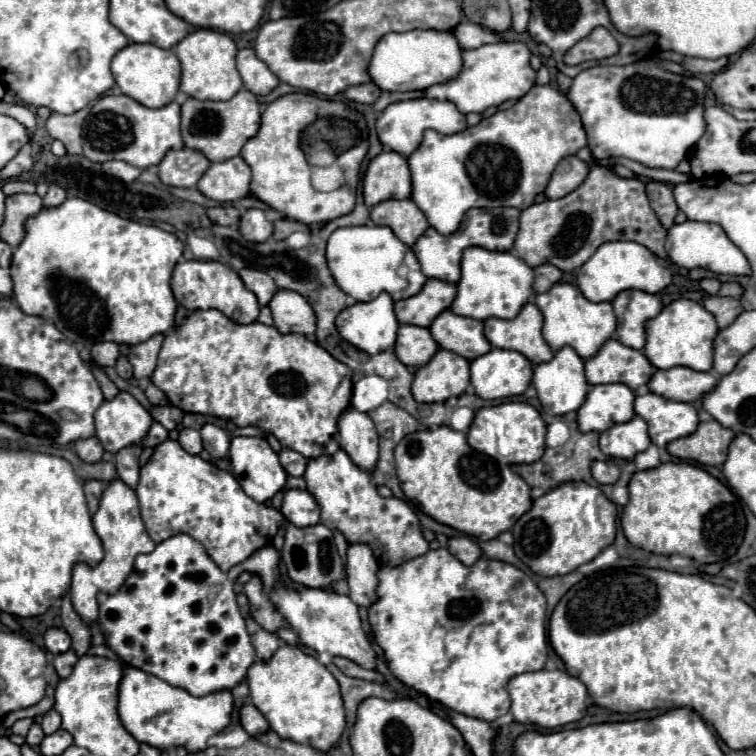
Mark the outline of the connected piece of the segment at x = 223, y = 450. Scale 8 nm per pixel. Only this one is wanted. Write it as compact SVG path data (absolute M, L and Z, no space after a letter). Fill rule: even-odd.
M204 425L200 429L202 441L204 441L204 449L210 453L212 459L224 459L228 457L228 449L230 449L230 437L224 429L216 427L216 425Z

